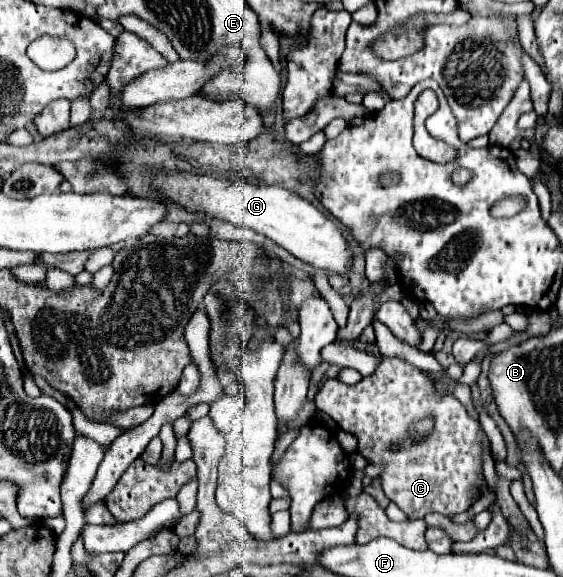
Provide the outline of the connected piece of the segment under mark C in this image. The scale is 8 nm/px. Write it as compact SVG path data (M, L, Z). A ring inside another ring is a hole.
M371 343L367 353L379 359L375 373L353 387L337 379L325 381L315 397L317 411L327 413L343 431L355 435L357 453L371 465L381 465L379 479L385 495L409 519L423 519L433 511L447 517L467 511L473 499L483 497L483 453L491 451L481 423L469 415L461 401L437 395L433 379L419 367L399 357L381 355L377 343ZM425 417L433 417L433 431L423 441L393 451L391 445L409 445L409 425Z

